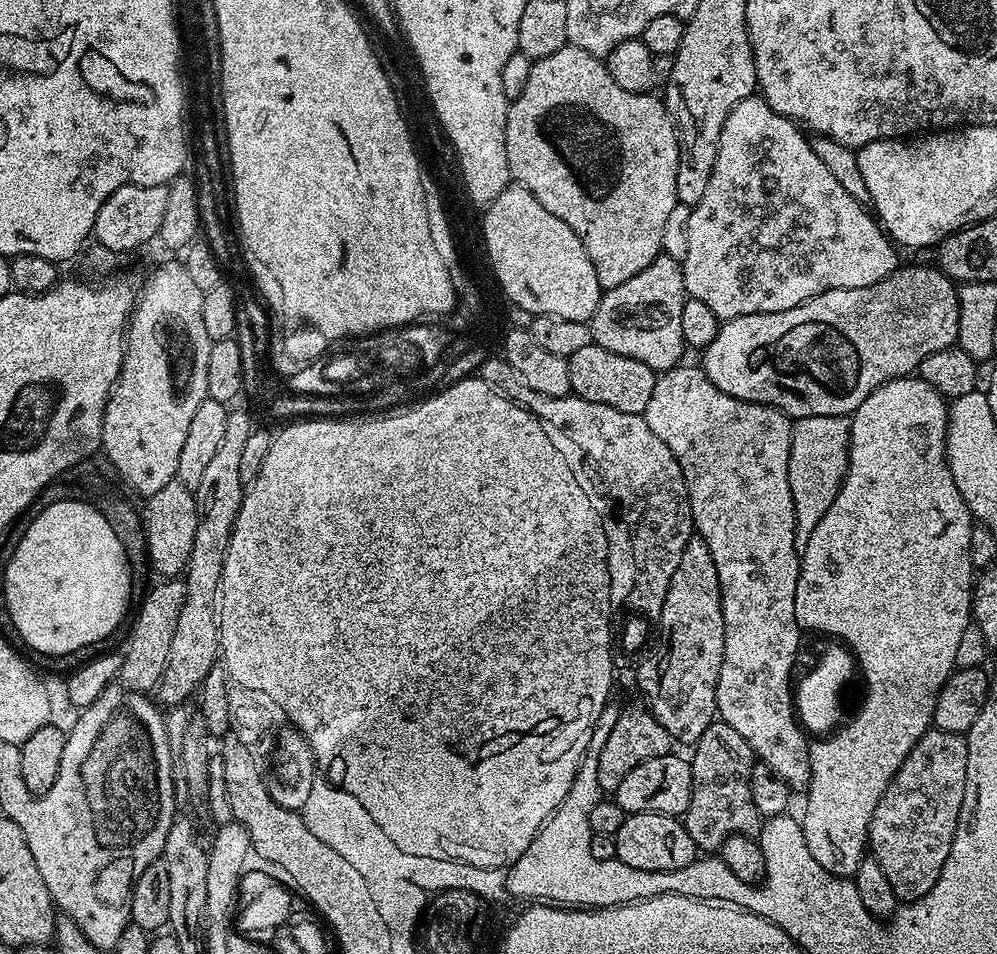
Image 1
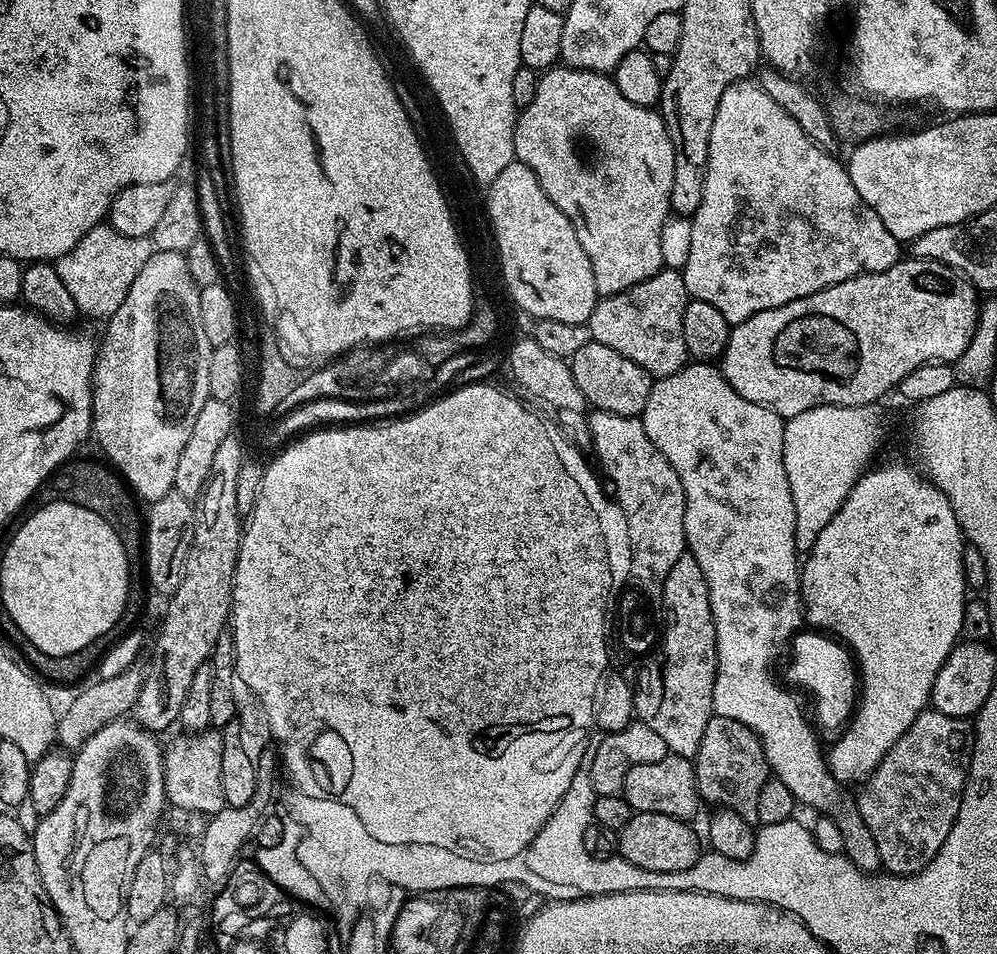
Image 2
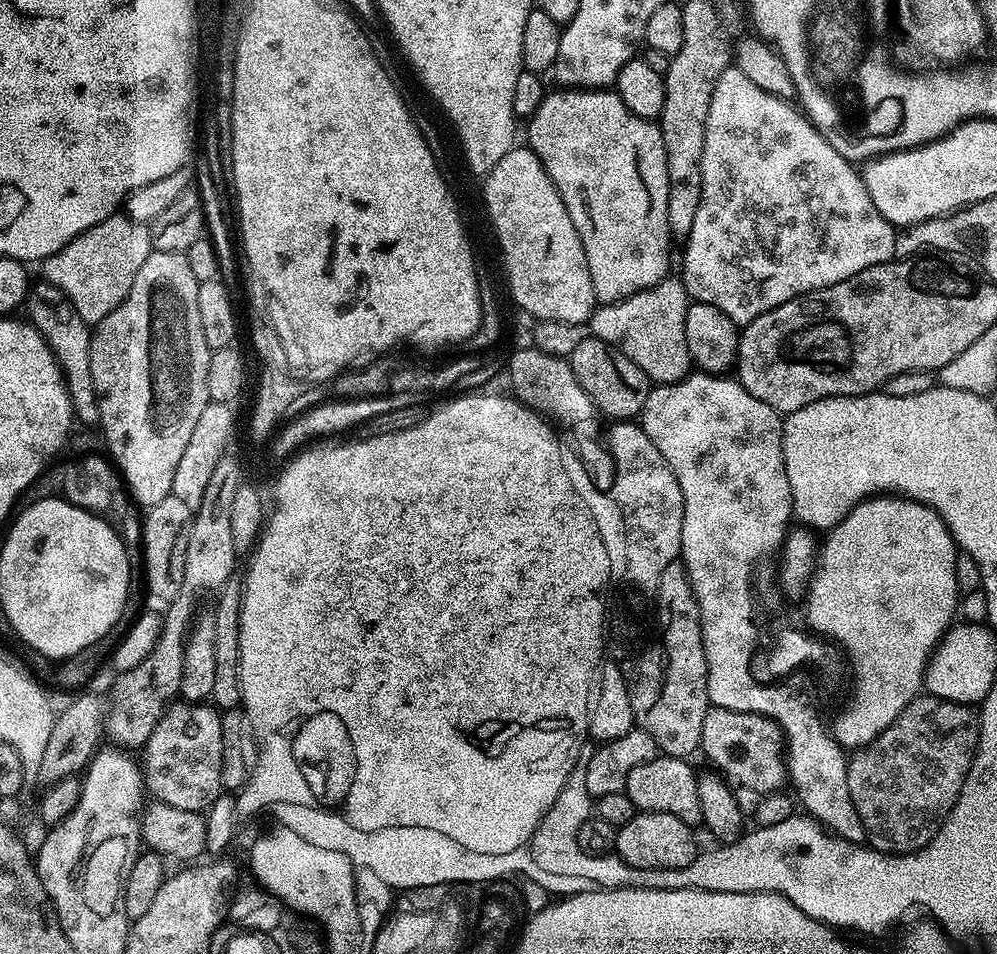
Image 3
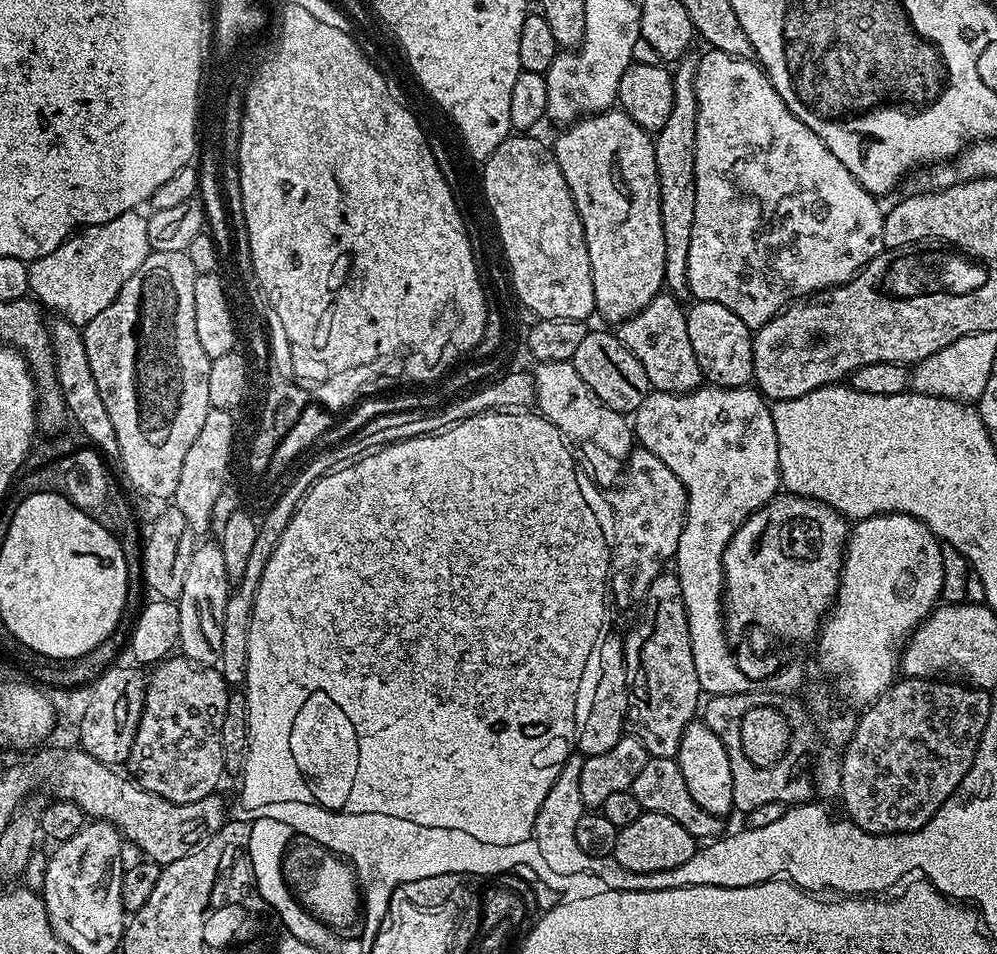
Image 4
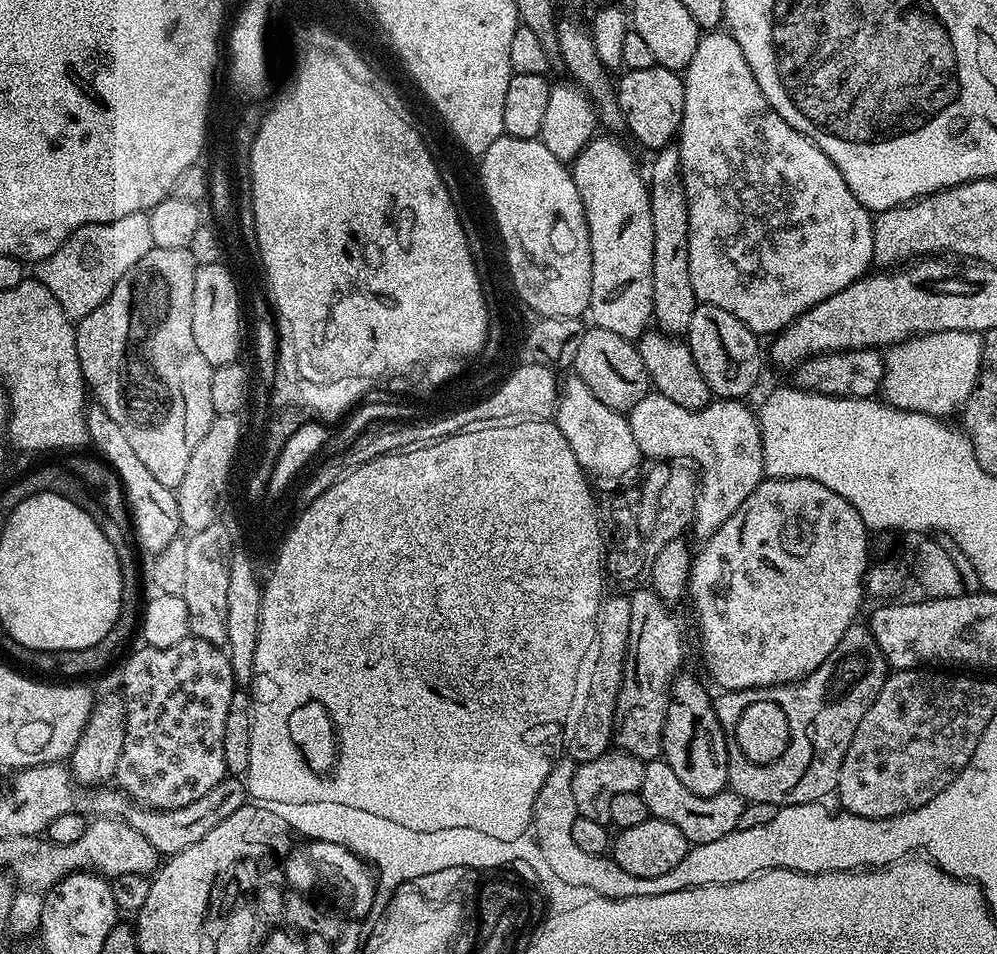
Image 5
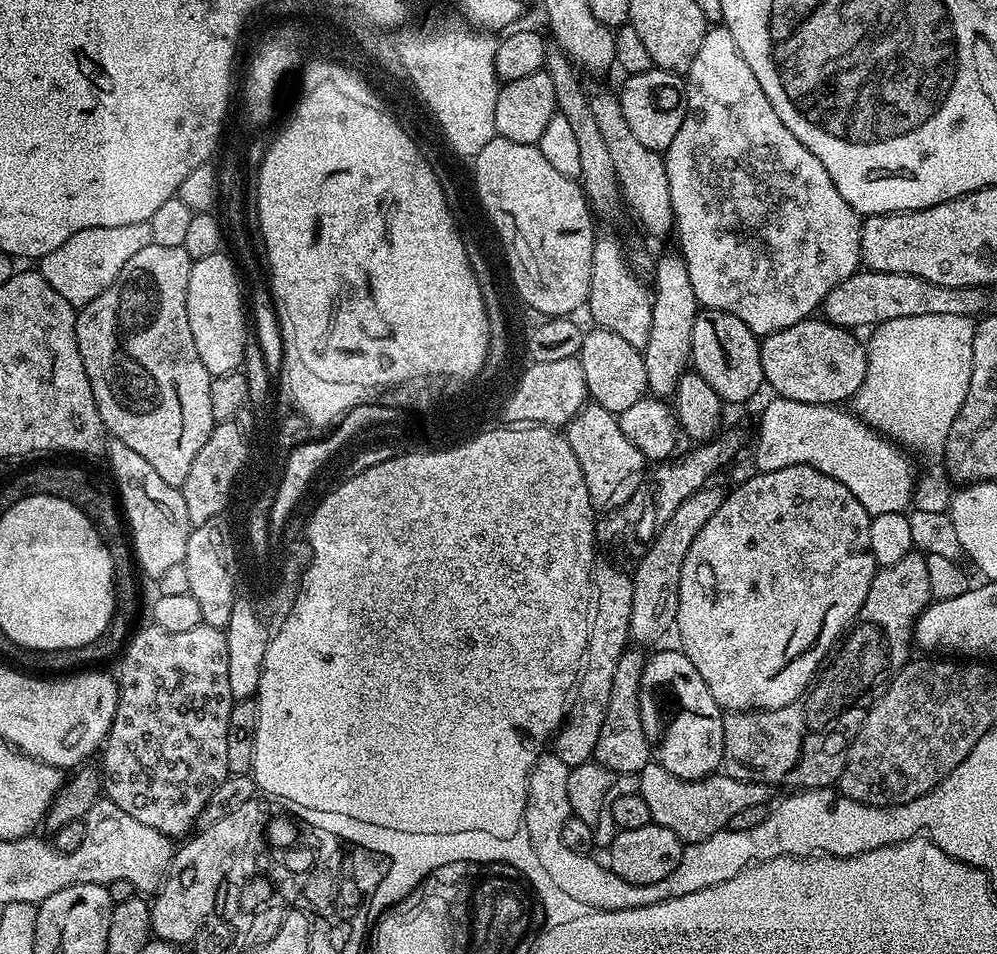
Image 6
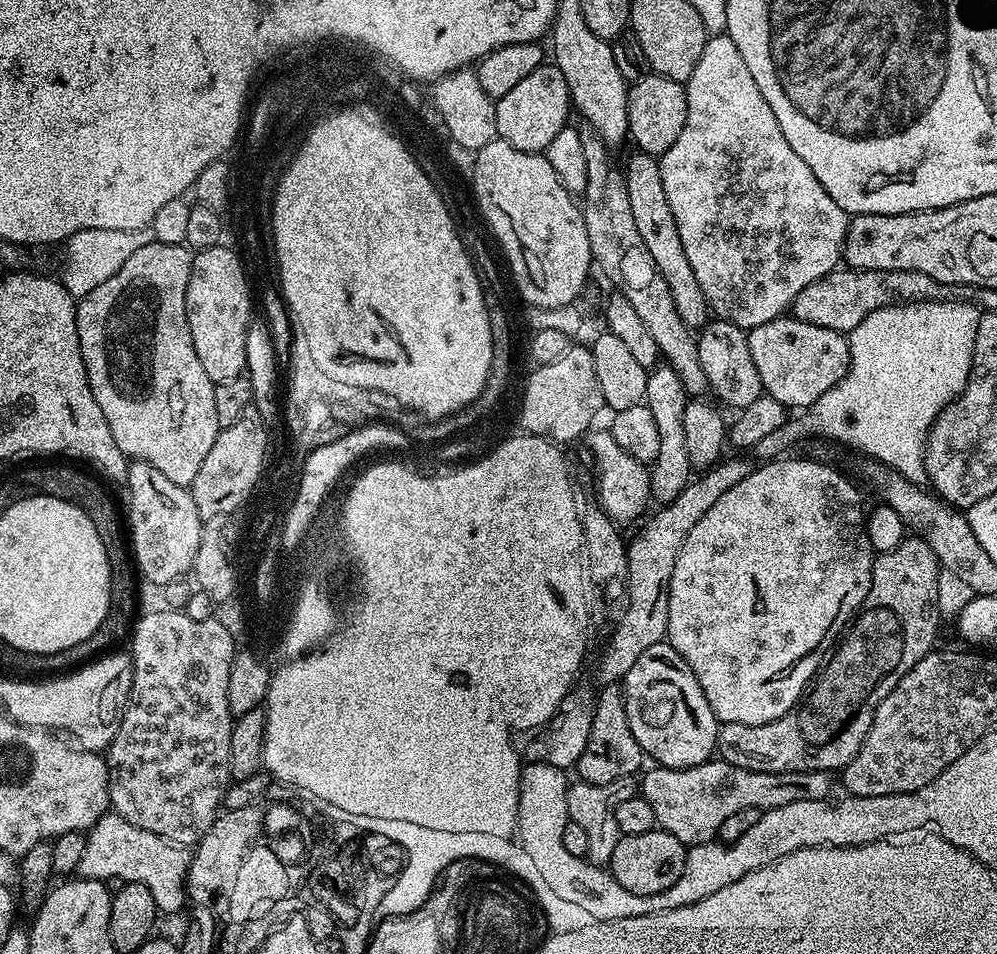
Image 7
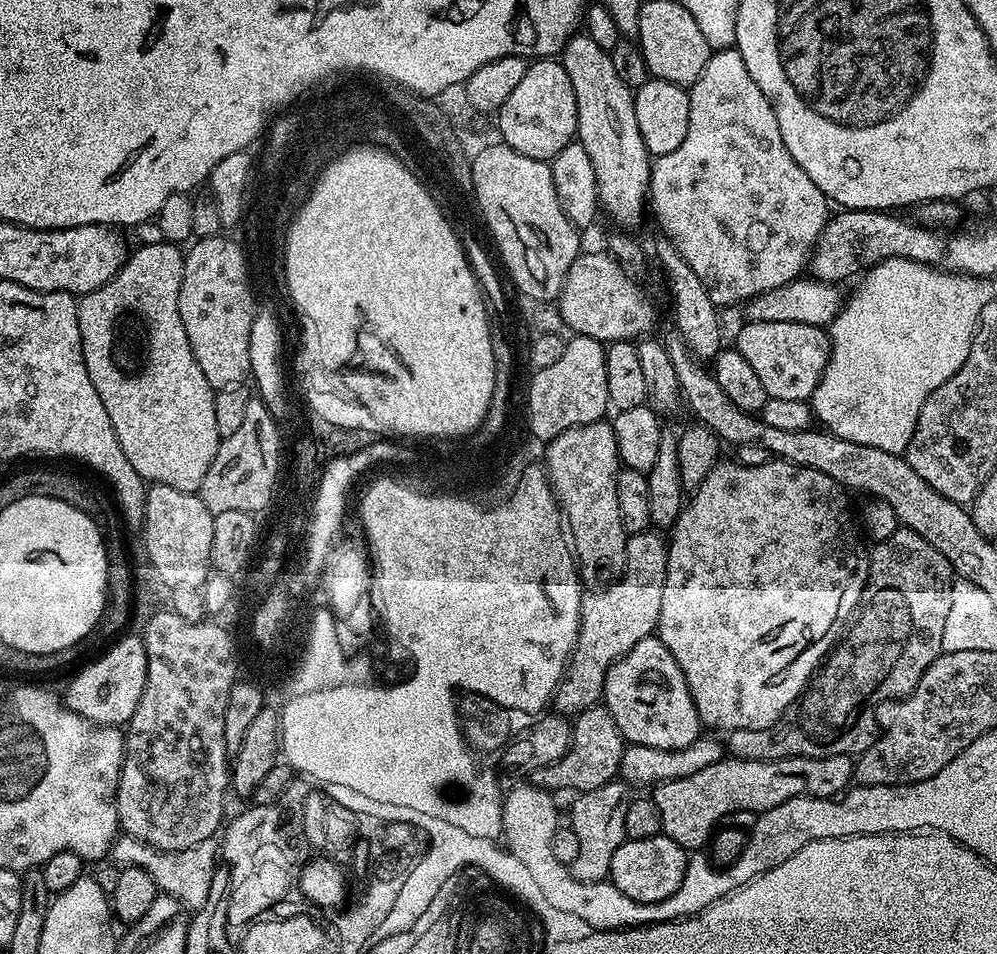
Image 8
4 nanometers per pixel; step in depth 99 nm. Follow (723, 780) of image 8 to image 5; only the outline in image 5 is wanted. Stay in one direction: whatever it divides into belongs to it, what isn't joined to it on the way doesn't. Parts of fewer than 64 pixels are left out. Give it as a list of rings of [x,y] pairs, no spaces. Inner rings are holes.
[[[663,758],[647,761],[642,774],[640,797],[646,802],[649,817],[666,822],[674,822],[682,834],[686,834],[689,845],[714,842],[725,836],[727,832],[734,832],[738,828],[738,818],[742,818],[742,810],[746,801],[737,792],[725,790],[713,796],[699,796],[686,786],[670,770],[670,766]]]

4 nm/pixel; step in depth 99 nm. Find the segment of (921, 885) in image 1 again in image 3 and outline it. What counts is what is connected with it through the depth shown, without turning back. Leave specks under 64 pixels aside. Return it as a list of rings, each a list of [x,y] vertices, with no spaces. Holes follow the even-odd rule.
[[[915,696],[876,738],[851,753],[848,785],[854,810],[862,818],[867,843],[880,852],[912,854],[926,847],[950,814],[966,782],[976,743],[980,741],[980,718],[975,707],[943,700],[937,696]]]

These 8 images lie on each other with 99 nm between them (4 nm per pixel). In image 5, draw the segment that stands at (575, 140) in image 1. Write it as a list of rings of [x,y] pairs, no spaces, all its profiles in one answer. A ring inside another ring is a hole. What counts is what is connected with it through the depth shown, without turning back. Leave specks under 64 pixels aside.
[[[612,134],[589,140],[571,161],[570,171],[582,198],[590,234],[592,281],[587,315],[592,316],[595,327],[639,341],[654,320],[654,225],[650,223],[645,173],[640,173],[631,150]]]

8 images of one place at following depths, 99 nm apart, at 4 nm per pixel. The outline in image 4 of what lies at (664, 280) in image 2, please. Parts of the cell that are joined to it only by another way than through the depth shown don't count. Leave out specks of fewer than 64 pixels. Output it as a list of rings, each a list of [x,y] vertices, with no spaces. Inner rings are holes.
[[[661,290],[645,308],[629,320],[623,320],[614,335],[642,362],[649,385],[657,392],[692,392],[701,387],[702,377],[694,346],[690,346],[690,330],[686,308],[677,297]]]

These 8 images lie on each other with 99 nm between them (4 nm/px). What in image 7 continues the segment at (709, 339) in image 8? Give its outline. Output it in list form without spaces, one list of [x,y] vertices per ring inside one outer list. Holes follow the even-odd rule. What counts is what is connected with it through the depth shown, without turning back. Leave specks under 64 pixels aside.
[[[632,150],[628,161],[622,164],[626,194],[630,194],[630,210],[634,213],[634,222],[638,226],[638,234],[642,242],[650,249],[658,270],[662,270],[662,278],[666,278],[666,286],[670,286],[670,295],[674,298],[674,307],[678,309],[678,318],[686,322],[686,326],[699,330],[708,323],[710,309],[702,294],[702,286],[698,286],[698,277],[686,258],[686,250],[682,246],[682,238],[678,234],[678,225],[674,222],[674,213],[670,210],[670,202],[666,198],[666,189],[662,186],[662,170],[657,157],[639,150]]]

